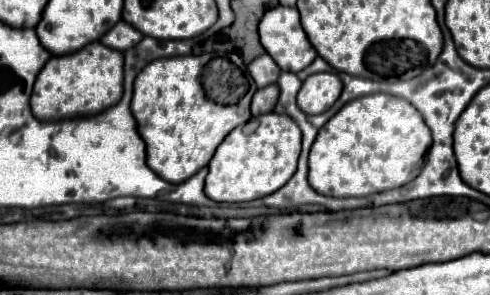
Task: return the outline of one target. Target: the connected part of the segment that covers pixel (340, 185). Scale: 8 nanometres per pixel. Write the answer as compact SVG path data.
M375 93L349 101L317 133L309 153L309 183L333 197L365 197L413 181L423 167L431 131L419 111L407 101Z

